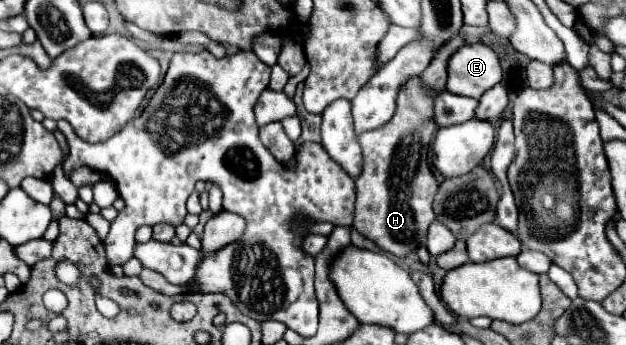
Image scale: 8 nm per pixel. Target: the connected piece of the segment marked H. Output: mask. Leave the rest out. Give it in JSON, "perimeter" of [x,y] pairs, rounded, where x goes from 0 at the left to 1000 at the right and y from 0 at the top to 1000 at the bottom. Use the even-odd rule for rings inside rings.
{"perimeter":[[[668,223],[655,229],[645,258],[639,258],[633,328],[617,362],[572,391],[581,443],[581,490],[569,519],[565,664],[633,745],[661,739],[665,716],[677,704],[684,658],[693,641],[690,577],[700,548],[681,467],[687,397],[696,386],[690,281],[671,270],[665,229]]]}

